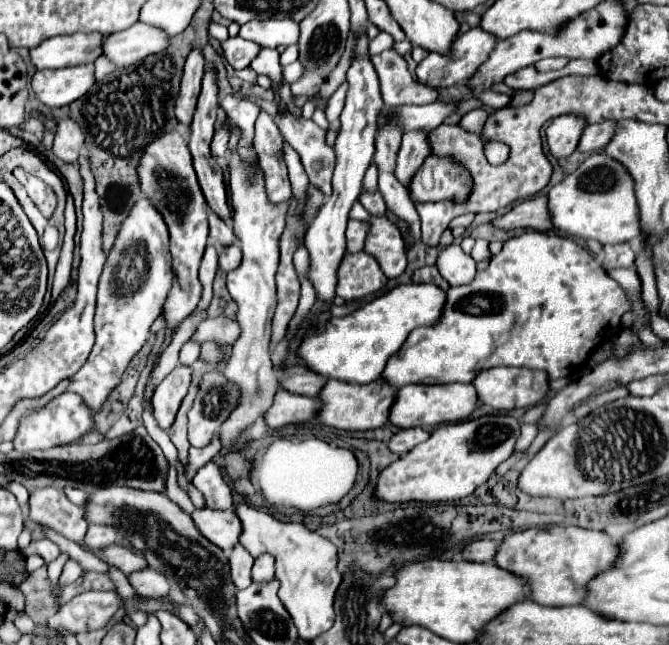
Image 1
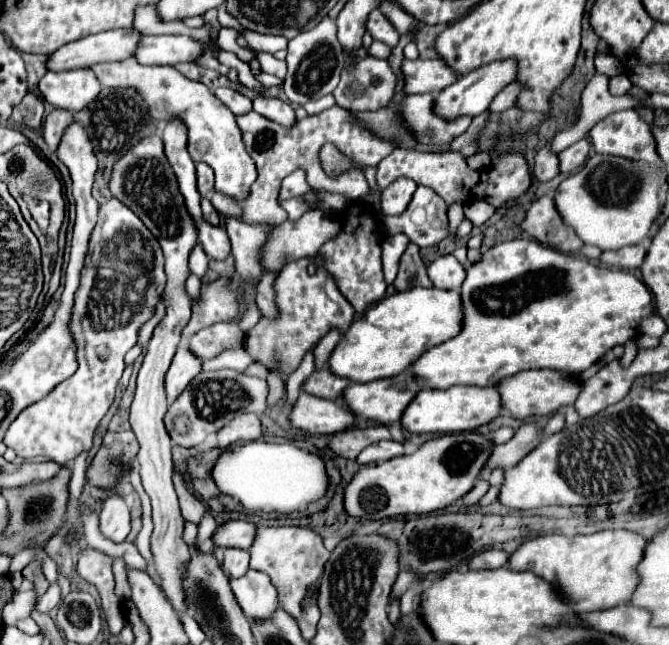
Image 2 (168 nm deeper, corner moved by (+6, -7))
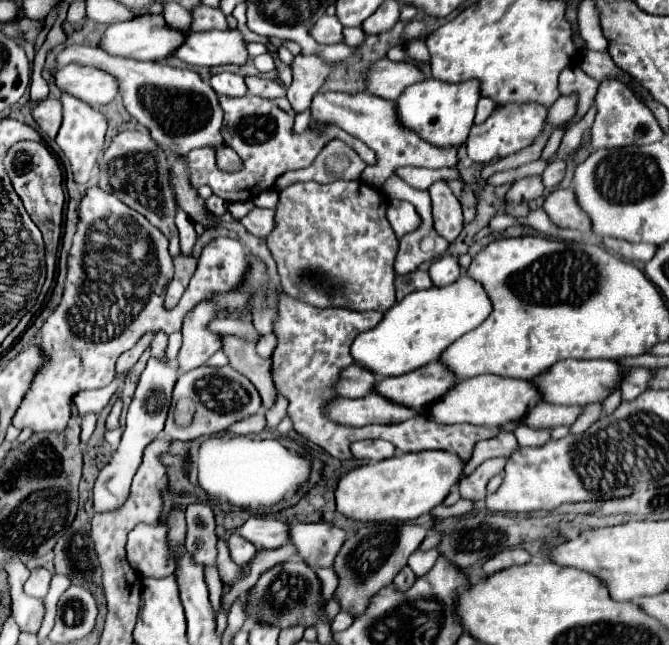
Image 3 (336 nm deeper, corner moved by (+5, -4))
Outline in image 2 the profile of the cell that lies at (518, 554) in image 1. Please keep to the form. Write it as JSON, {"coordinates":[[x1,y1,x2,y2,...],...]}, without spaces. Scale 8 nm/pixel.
{"coordinates":[[607,529,591,535,543,535,525,541,511,557,507,567,513,571,533,571,549,583,553,583,559,593,571,601,579,603,579,613,611,609,627,603,637,587,635,567,643,559,645,547,651,537,645,537,627,529]]}

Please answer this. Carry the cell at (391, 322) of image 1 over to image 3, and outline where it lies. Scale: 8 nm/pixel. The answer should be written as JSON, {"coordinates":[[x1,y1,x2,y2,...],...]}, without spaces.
{"coordinates":[[460,276,450,286,434,286,430,290,418,290,404,296,404,300,396,302,382,314,380,324,356,336,350,354,354,362,358,362,378,378,400,376,422,368,430,360,436,360,440,352,456,338,480,326,490,312,490,298,482,290,482,286,468,276]]}

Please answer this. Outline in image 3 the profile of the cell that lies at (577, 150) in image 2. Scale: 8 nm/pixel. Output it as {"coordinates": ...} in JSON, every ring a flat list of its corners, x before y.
{"coordinates":[[554,160,552,164,548,164,548,168,542,172,542,182,546,188,554,188,558,186,558,182,564,178,566,172,566,162,564,160]]}

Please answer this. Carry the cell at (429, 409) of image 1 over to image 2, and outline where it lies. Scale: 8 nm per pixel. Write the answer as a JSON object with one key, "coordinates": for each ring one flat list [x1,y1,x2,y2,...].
{"coordinates":[[453,385,449,389,419,391,417,399,413,399,413,403,409,403,409,407,405,409,401,423,403,429,407,429,409,433,461,433,491,423,501,415,501,409,503,403,497,387]]}

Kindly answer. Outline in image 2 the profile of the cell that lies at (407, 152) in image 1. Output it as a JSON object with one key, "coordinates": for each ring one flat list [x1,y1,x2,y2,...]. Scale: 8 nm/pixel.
{"coordinates":[[397,179,381,195,381,213,383,215,401,215,407,209,415,189,417,189,417,185,413,185,411,179]]}

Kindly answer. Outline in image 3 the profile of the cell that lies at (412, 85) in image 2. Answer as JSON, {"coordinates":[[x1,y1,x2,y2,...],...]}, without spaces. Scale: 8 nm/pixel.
{"coordinates":[[382,58,368,72,368,90,388,100,396,100,402,90,426,78,426,72,416,62,394,62,390,58]]}

